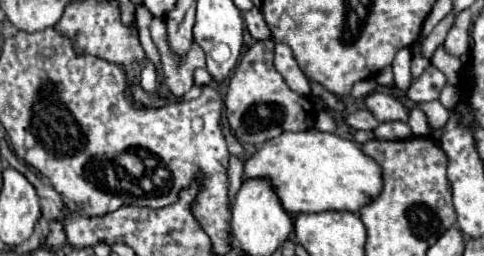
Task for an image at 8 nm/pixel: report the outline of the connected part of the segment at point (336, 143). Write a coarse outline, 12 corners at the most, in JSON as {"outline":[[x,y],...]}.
{"outline":[[318,129],[268,139],[242,181],[268,179],[288,213],[356,213],[382,169]]}

